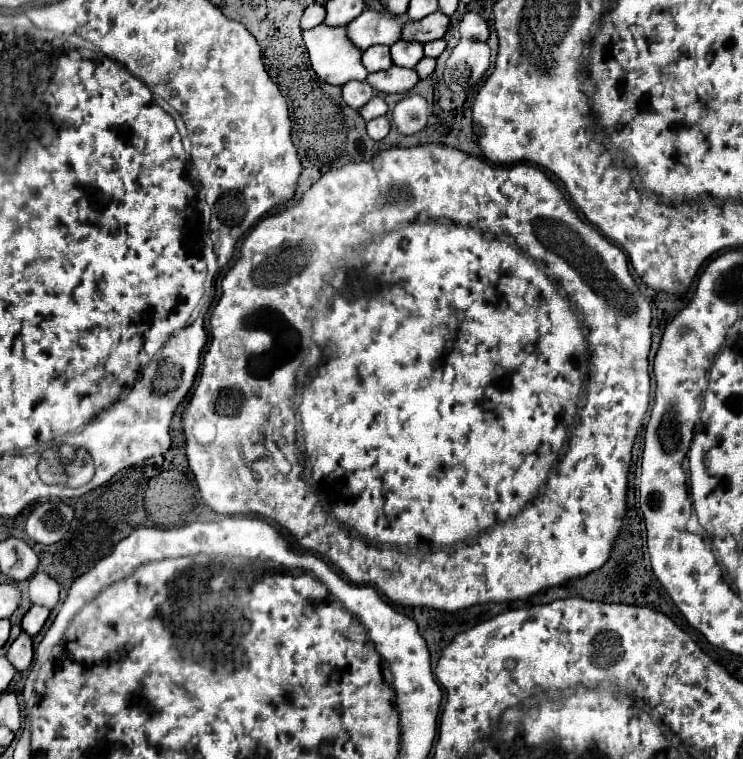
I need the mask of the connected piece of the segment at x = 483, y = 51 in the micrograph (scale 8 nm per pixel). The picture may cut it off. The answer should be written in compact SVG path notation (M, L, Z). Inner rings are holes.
M461 39L447 59L443 81L453 93L460 93L465 90L468 83L481 81L489 65L491 65L491 55L487 43Z

